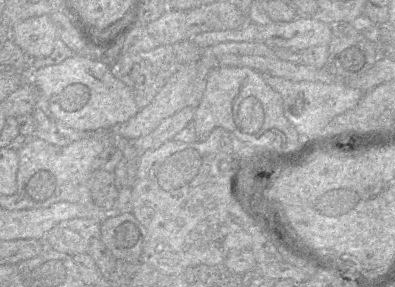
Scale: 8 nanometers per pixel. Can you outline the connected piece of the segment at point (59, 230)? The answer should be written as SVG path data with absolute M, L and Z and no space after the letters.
M89 218L64 220L50 229L41 241L45 249L53 249L71 256L86 253L91 240L100 237L101 223Z

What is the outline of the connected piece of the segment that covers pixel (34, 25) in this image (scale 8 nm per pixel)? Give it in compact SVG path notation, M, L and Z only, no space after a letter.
M42 15L11 26L10 38L30 59L37 59L52 53L57 33L50 15Z

